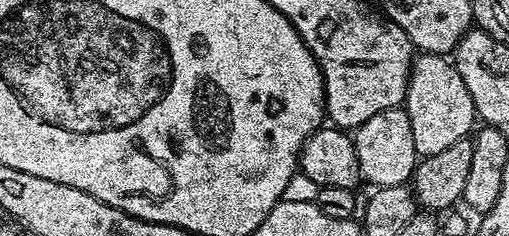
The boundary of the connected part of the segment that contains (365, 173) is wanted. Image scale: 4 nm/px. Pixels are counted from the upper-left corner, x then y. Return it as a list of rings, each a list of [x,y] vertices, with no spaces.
[[[404,107],[387,109],[358,126],[353,134],[356,160],[359,161],[362,179],[372,187],[393,187],[406,185],[416,170],[419,155],[412,139],[410,117]]]

